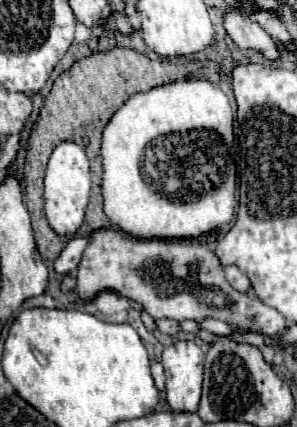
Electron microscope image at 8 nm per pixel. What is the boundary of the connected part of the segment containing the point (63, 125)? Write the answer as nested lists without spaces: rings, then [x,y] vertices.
[[[116,47],[106,53],[92,53],[86,59],[76,61],[66,73],[62,73],[50,91],[50,95],[44,101],[44,109],[38,115],[32,137],[28,139],[28,155],[26,155],[26,167],[24,167],[24,183],[26,183],[26,207],[32,217],[32,229],[38,243],[38,251],[44,259],[54,261],[60,251],[66,247],[66,237],[60,237],[54,233],[54,229],[48,225],[44,215],[44,171],[46,163],[54,151],[54,147],[60,141],[74,141],[80,147],[84,147],[88,159],[90,159],[90,173],[92,173],[92,189],[90,189],[90,203],[86,211],[84,225],[90,229],[100,227],[112,227],[110,219],[102,211],[102,193],[100,193],[100,181],[102,181],[102,161],[100,161],[100,139],[102,129],[132,95],[150,91],[158,85],[174,83],[180,79],[188,79],[190,71],[202,71],[202,79],[210,83],[218,83],[218,65],[212,61],[204,63],[174,63],[166,59],[152,61],[142,53],[136,53],[126,47]]]

